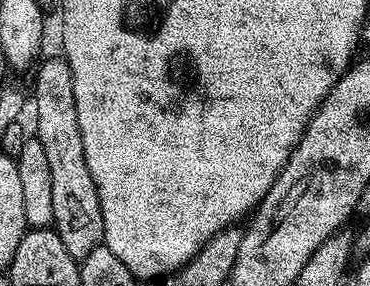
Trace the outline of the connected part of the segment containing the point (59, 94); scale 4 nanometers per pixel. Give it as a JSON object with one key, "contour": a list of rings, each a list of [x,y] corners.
{"contour":[[[44,58],[34,68],[35,75],[35,131],[45,149],[53,176],[53,224],[65,250],[81,261],[103,243],[103,218],[97,185],[89,177],[85,165],[85,145],[81,145],[81,125],[77,125],[77,100],[73,97],[73,73],[66,58]]]}

